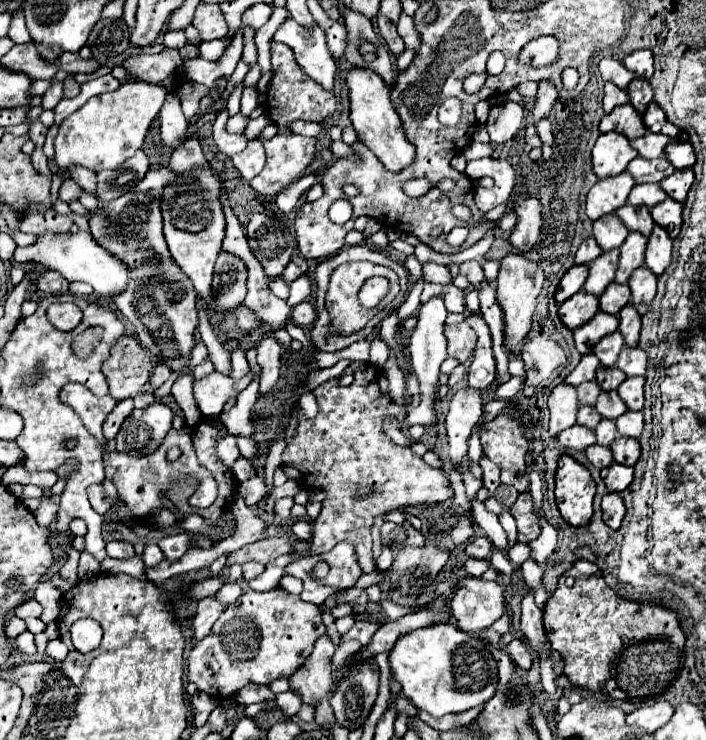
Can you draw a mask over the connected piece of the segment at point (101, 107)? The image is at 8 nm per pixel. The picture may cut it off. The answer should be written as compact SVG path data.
M125 81L113 93L101 93L91 97L81 109L71 113L61 125L55 137L55 157L53 163L59 171L69 171L75 165L87 167L93 173L105 169L117 169L125 159L141 149L143 139L149 131L151 121L159 113L169 91L163 85L153 85L145 81Z

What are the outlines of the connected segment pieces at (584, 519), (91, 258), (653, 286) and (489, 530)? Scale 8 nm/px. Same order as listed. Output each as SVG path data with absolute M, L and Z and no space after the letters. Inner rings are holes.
M563 455L559 459L555 481L557 481L555 495L561 517L573 527L589 525L593 517L595 495L595 481L591 479L589 471L569 455Z
M83 231L77 233L59 233L59 235L43 235L39 241L31 247L17 247L17 263L37 263L47 269L59 271L67 281L81 281L89 283L95 293L103 297L115 297L117 293L123 293L129 283L129 267L125 261L113 257L107 249L97 245L97 241Z
M641 267L631 275L627 285L631 289L631 305L637 309L639 315L645 315L657 291L657 275L649 273L647 267Z
M475 499L472 503L473 519L477 521L477 525L485 531L485 535L489 537L489 541L495 545L495 549L499 551L509 551L511 545L509 545L509 539L507 539L507 533L503 531L501 523L499 523L499 517L491 511L487 511L487 507Z

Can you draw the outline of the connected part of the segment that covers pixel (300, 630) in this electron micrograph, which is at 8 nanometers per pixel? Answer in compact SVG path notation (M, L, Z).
M281 587L259 593L247 589L233 605L229 605L211 633L201 639L189 653L187 677L199 691L211 697L231 697L247 683L269 685L279 677L289 677L305 663L313 651L313 643L325 633L319 607L289 595Z

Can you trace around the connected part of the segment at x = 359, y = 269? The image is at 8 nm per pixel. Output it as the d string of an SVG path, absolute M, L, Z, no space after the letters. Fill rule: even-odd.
M357 261L357 263L345 263L345 265L337 267L337 269L331 273L325 301L327 301L327 309L329 309L331 317L333 317L333 325L337 327L337 331L339 331L339 333L353 333L353 331L363 329L365 323L369 323L369 321L381 311L381 307L385 307L387 303L391 303L391 301L395 299L397 291L399 291L399 277L397 277L395 271L391 271L389 267L383 267L383 265L373 265L373 263L369 263L369 261ZM375 275L387 277L393 285L391 285L391 289L389 289L389 295L381 301L379 307L375 307L375 309L363 309L363 307L359 305L359 301L357 301L357 291L359 291L359 287L365 283L365 279L375 277Z

